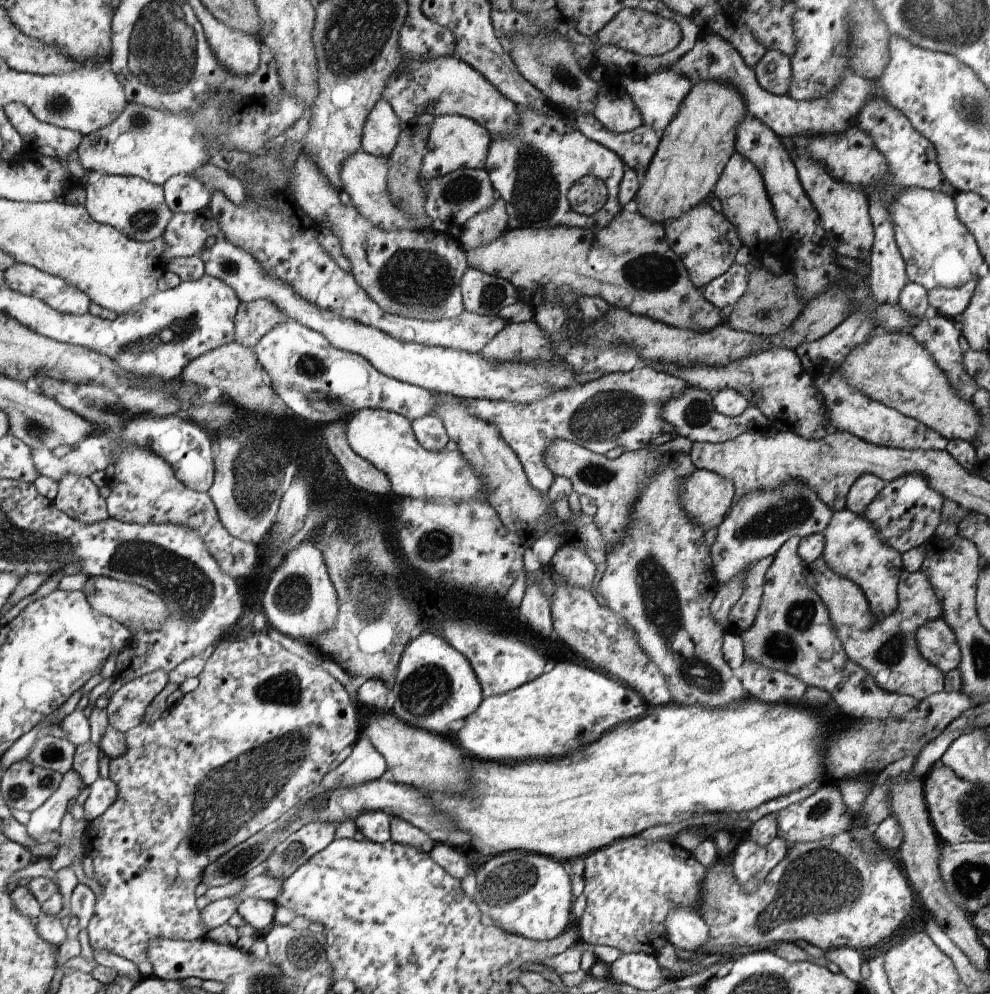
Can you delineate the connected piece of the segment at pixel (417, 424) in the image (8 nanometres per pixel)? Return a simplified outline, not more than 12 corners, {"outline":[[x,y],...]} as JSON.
{"outline":[[432,414],[411,423],[416,440],[432,452],[446,449],[444,420]]}

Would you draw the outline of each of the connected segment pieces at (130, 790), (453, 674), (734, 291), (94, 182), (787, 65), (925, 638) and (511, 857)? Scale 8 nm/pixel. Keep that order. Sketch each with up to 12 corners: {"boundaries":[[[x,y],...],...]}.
{"boundaries":[[[255,631],[109,759],[94,951],[206,937],[207,866],[358,738]],[[423,629],[390,712],[442,735],[482,704],[470,661]],[[738,263],[702,287],[716,307],[748,292],[750,266]],[[96,175],[90,216],[139,241],[172,218],[162,186],[139,176]],[[766,50],[754,68],[759,85],[786,95],[791,62],[779,50]],[[940,618],[918,628],[922,656],[943,673],[958,668],[961,650]],[[494,855],[473,899],[535,941],[572,920],[570,876],[548,855]]]}

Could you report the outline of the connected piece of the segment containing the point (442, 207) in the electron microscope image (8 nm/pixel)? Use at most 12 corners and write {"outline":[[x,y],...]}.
{"outline":[[484,169],[423,181],[425,213],[462,228],[498,192]]}

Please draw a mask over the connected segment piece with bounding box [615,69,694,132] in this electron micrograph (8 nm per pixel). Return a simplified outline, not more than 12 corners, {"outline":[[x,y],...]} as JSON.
{"outline":[[674,69],[615,77],[662,132],[694,84]]}

